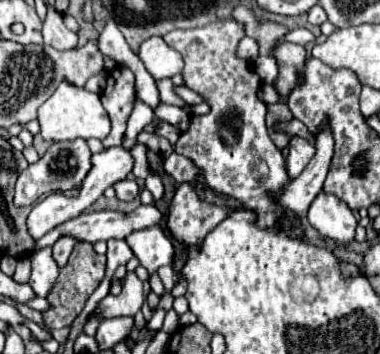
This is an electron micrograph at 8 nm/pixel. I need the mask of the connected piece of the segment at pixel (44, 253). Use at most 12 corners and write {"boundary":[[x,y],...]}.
{"boundary":[[44,247],[32,257],[28,285],[46,297],[60,269],[52,249]]}

